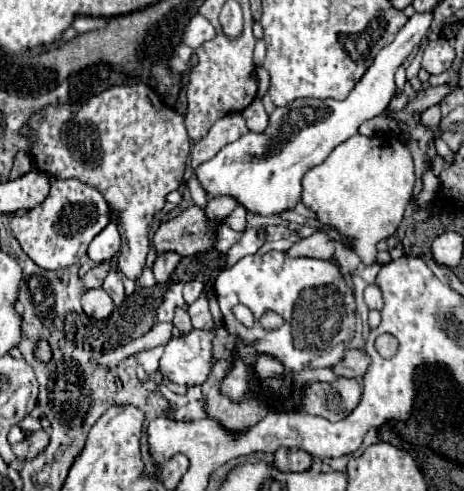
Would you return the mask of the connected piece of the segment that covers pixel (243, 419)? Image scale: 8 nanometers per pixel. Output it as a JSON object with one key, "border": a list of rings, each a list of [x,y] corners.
{"border":[[[217,361],[201,389],[205,395],[207,415],[221,421],[231,431],[243,431],[267,415],[267,405],[265,399],[257,397],[257,393],[251,393],[251,397],[243,401],[231,401],[221,393],[221,383],[231,371],[231,365],[231,361]]]}

